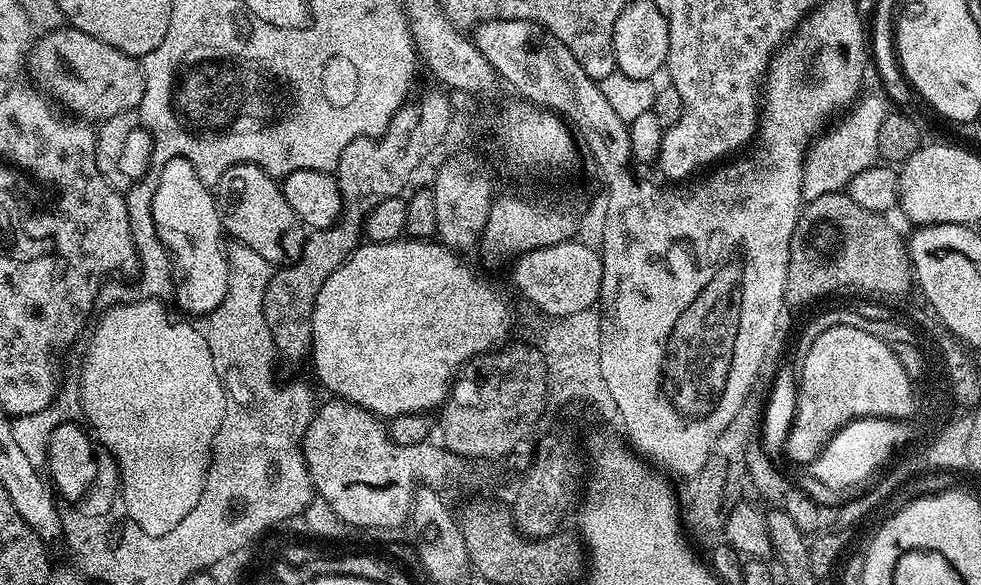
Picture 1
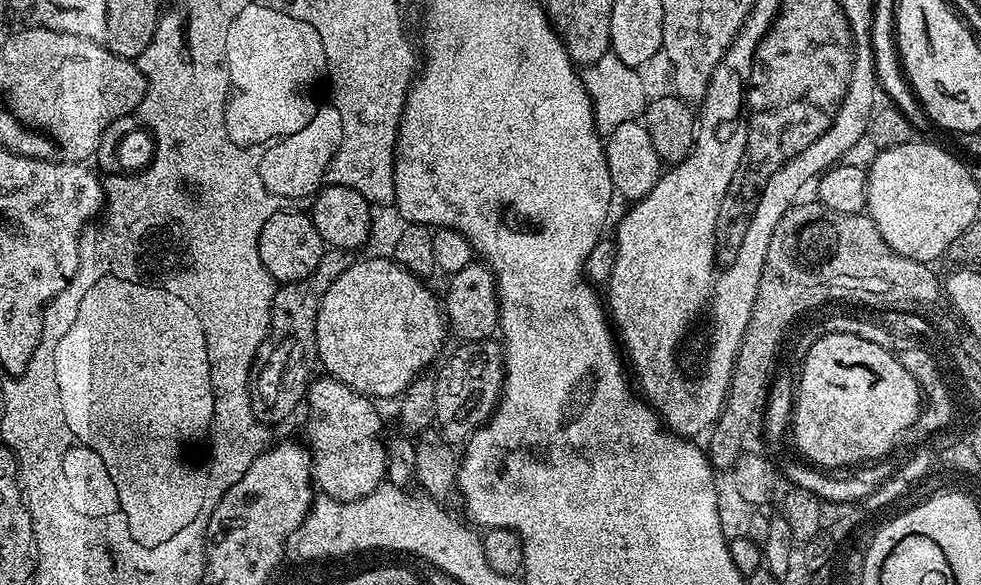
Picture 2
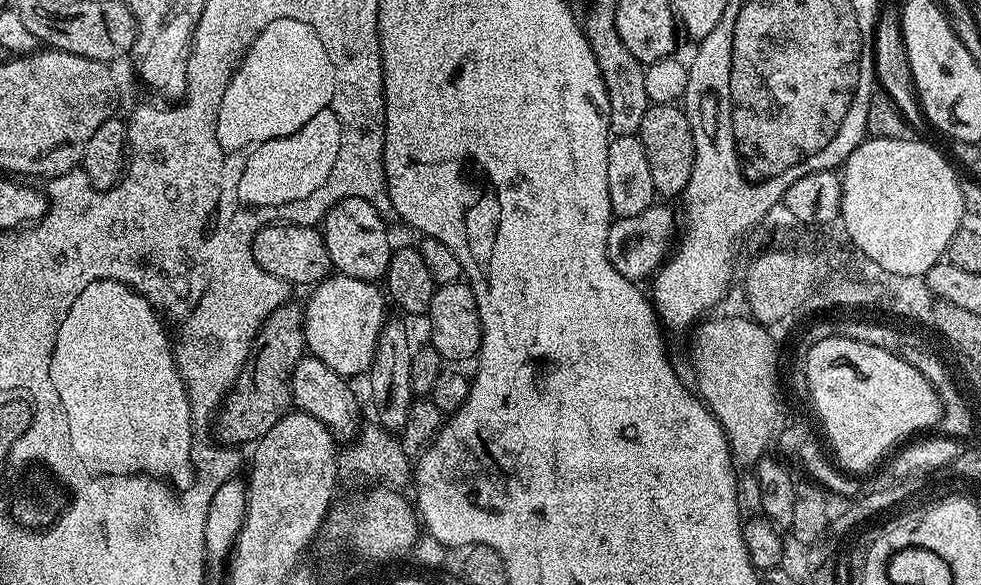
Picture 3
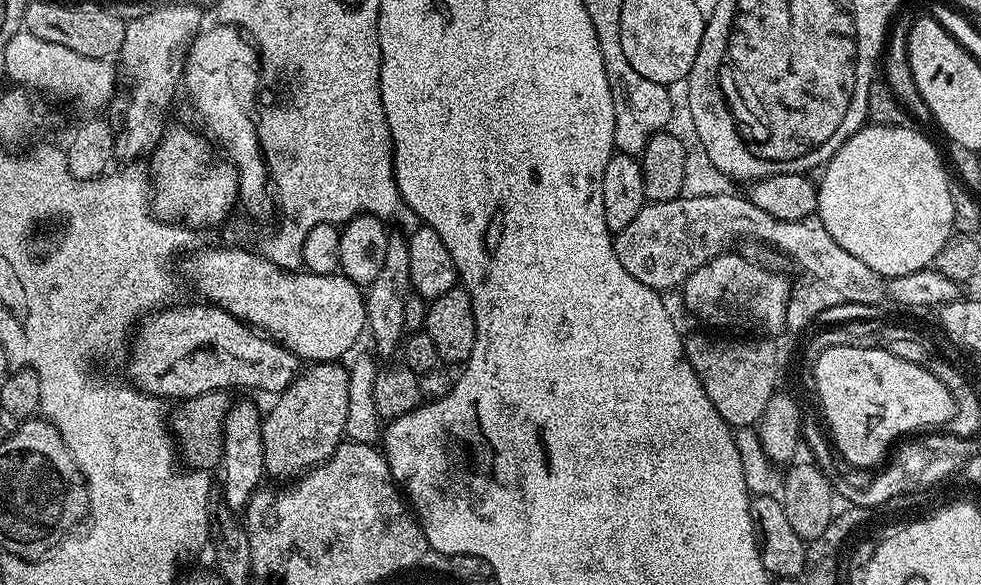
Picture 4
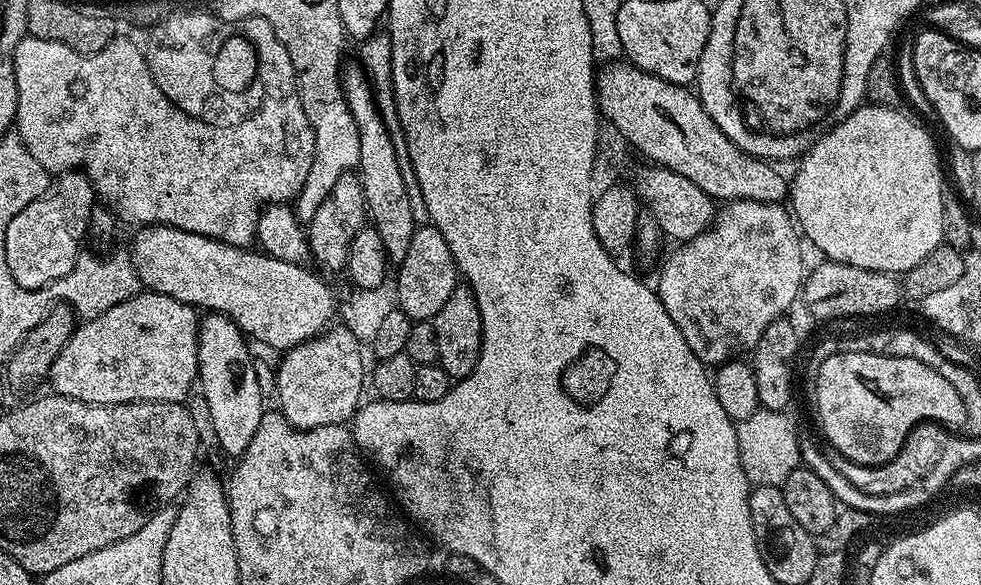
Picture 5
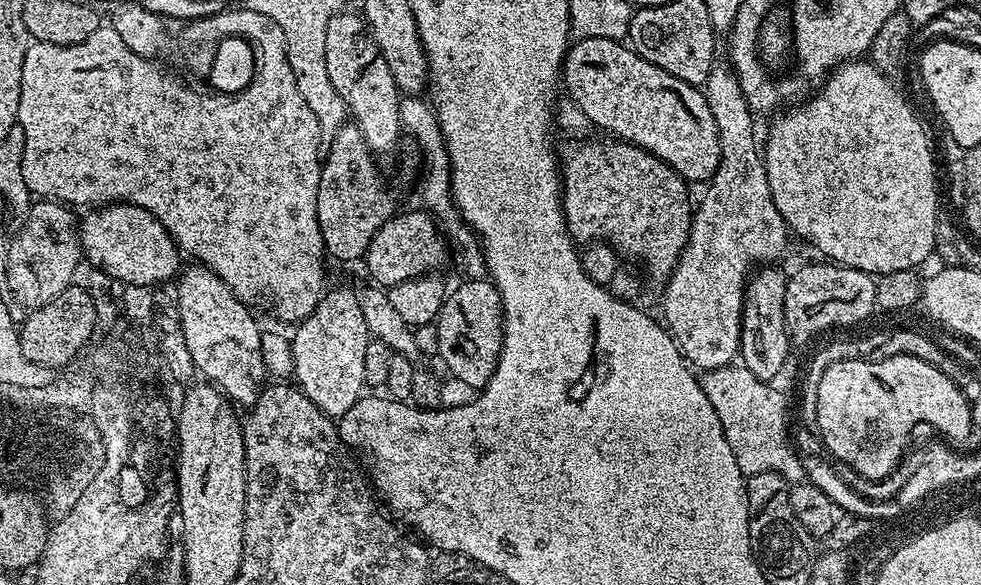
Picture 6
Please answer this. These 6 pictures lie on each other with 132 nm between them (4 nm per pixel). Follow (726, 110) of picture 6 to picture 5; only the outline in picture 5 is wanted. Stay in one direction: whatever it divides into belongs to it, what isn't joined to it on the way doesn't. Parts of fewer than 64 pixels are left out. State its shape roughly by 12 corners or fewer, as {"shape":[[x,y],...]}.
{"shape":[[730,200],[677,247],[658,295],[721,366],[797,303],[784,204]]}

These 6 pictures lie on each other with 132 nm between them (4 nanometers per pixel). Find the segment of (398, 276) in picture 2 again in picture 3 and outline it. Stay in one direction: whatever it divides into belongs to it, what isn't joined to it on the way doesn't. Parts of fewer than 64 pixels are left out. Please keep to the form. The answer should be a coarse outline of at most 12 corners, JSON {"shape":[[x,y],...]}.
{"shape":[[332,274],[303,305],[307,351],[342,377],[372,366],[386,296]]}

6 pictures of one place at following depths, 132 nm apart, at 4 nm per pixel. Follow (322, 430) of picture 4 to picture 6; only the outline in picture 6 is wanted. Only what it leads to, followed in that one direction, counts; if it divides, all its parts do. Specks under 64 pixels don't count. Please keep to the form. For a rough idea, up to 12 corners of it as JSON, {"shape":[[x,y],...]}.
{"shape":[[329,287],[290,336],[295,387],[338,418],[365,391],[359,295]]}

